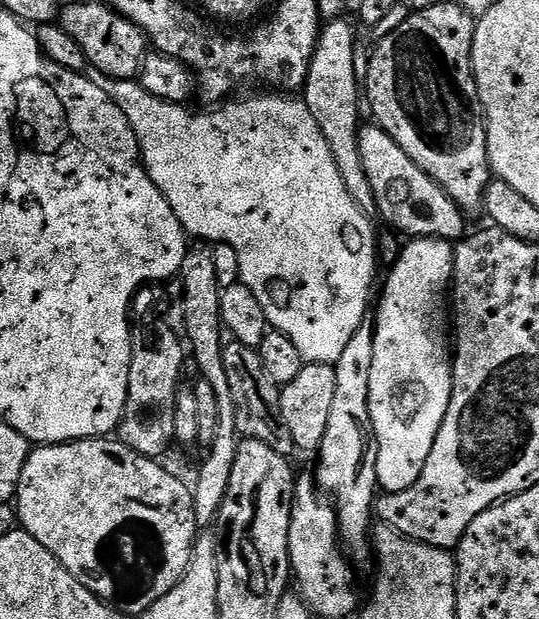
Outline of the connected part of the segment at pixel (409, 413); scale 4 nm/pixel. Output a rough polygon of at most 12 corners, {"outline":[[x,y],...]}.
{"outline":[[418,236],[376,301],[377,483],[407,490],[453,389],[454,245]]}

